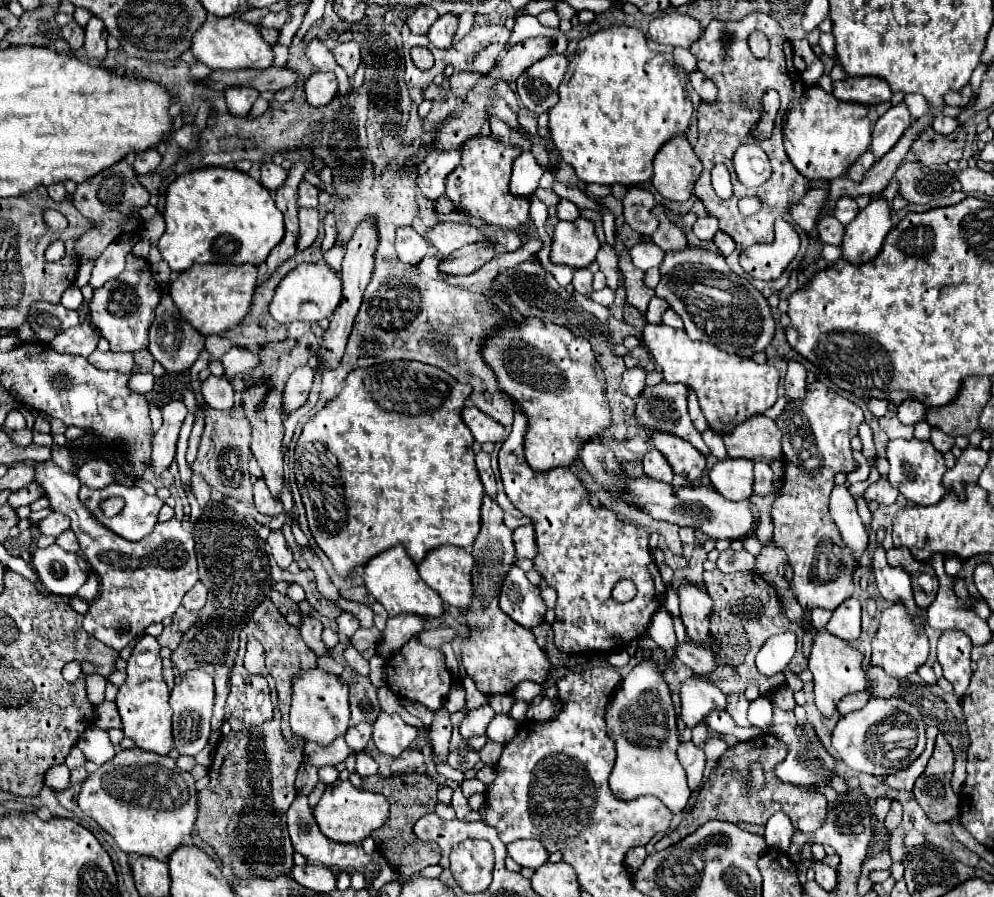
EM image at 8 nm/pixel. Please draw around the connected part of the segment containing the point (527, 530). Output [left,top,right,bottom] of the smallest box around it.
[513,524,537,558]

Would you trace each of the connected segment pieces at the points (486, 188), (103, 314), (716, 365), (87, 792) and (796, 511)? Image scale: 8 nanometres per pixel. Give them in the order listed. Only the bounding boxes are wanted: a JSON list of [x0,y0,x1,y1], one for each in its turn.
[[445,136,533,230],[91,254,161,352],[643,324,779,434],[79,748,199,862],[771,380,863,610]]

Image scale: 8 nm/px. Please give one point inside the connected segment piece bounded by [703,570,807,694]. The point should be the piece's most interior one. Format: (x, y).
(746, 610)

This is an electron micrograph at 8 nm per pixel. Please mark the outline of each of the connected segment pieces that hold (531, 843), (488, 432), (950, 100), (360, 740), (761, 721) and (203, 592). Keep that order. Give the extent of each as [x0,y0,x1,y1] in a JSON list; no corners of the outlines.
[[507,840,547,870],[461,406,505,444],[945,86,971,108],[345,722,371,752],[747,696,773,733],[183,582,207,612]]

